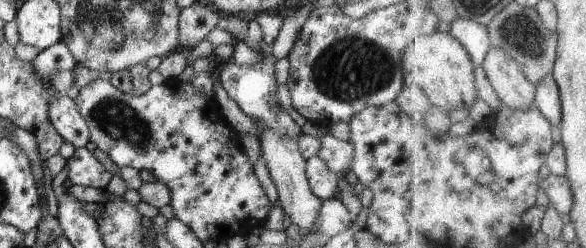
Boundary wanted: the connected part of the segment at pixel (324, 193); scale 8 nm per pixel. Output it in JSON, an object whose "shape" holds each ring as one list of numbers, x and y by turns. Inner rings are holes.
{"shape":[[319,156,306,160,306,176,311,191,319,199,330,200,338,195,339,176,335,175]]}

